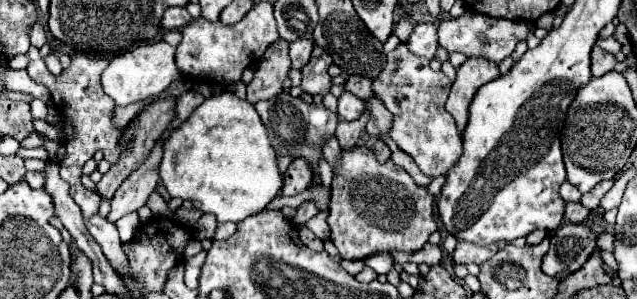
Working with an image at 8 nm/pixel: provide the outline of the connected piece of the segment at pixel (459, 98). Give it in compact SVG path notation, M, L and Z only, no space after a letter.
M479 57L467 59L459 67L457 79L451 85L451 93L449 93L449 99L445 105L445 109L455 119L459 133L465 131L465 125L469 121L469 105L471 105L477 89L497 77L499 75L489 75L489 61L479 59Z

